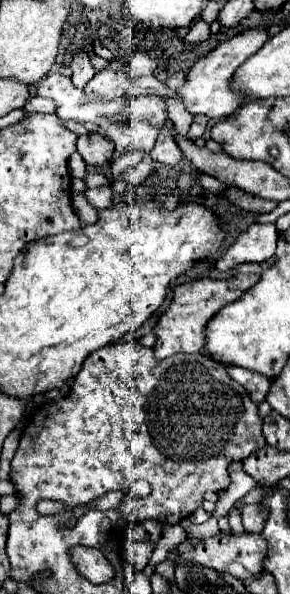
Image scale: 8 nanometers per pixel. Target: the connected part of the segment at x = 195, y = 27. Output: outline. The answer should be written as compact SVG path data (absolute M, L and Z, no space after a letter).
M202 18L190 26L190 32L186 34L186 44L200 44L210 36L210 24Z

